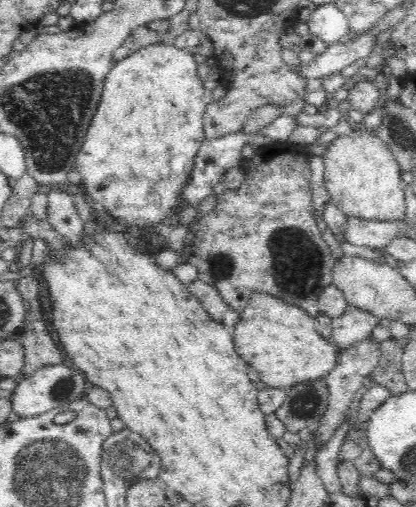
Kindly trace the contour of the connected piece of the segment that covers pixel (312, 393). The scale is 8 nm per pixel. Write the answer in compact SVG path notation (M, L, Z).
M324 378L307 380L288 388L285 402L274 413L292 433L303 428L315 431L328 407L330 392Z

